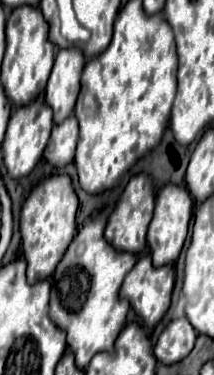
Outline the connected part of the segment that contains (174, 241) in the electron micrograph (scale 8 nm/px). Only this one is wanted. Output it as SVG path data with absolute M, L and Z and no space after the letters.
M167 183L157 193L153 219L151 219L151 225L149 225L149 231L147 231L147 245L149 245L151 259L153 259L155 267L159 267L163 263L175 263L175 259L179 257L181 247L185 243L185 237L187 237L191 211L193 211L193 197L191 197L191 193L189 193L187 187Z

